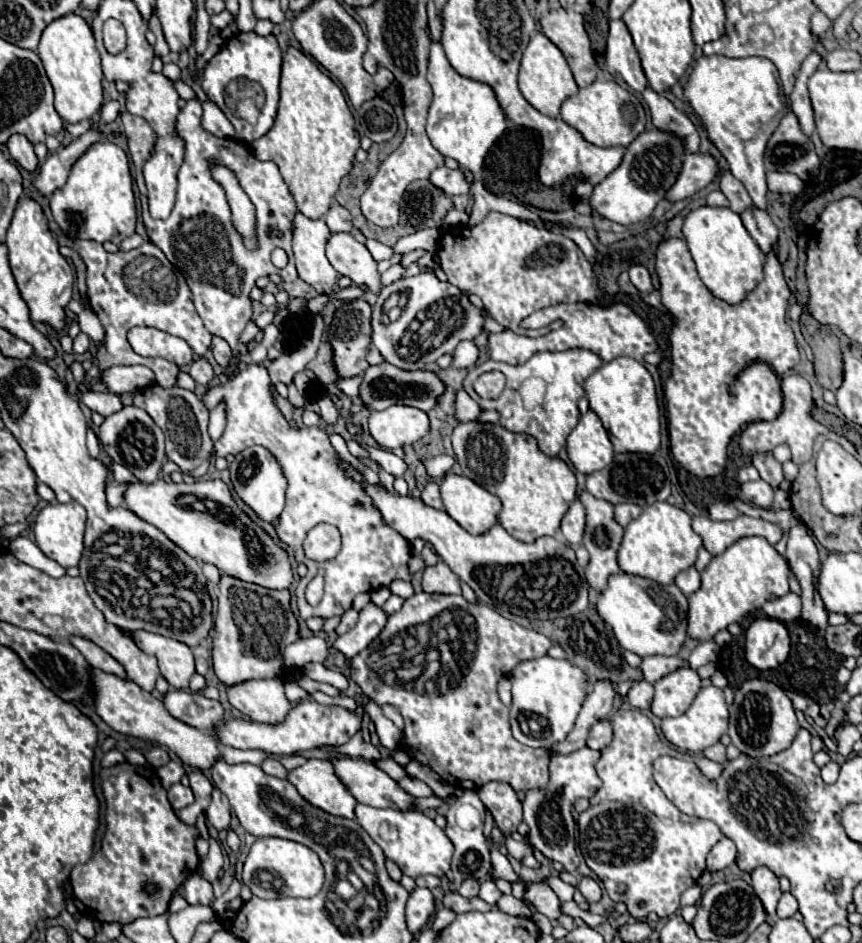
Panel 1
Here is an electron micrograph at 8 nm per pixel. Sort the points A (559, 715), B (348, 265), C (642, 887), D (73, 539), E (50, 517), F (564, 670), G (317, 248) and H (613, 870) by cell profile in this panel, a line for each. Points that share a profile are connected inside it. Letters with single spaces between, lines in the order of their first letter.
A F
B
C H
D E
G

